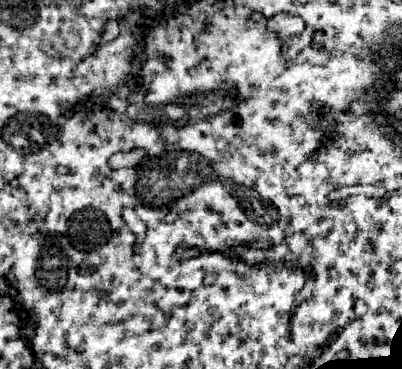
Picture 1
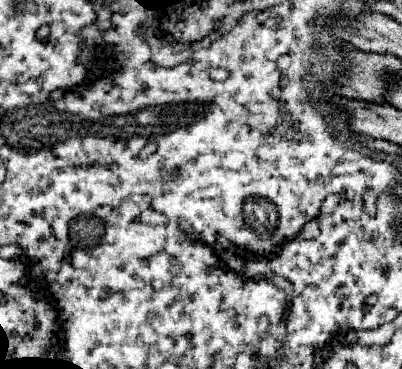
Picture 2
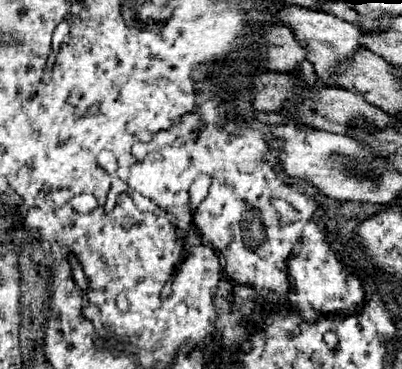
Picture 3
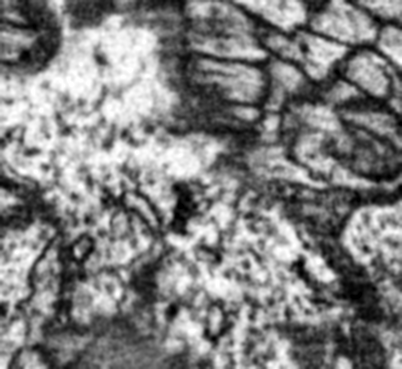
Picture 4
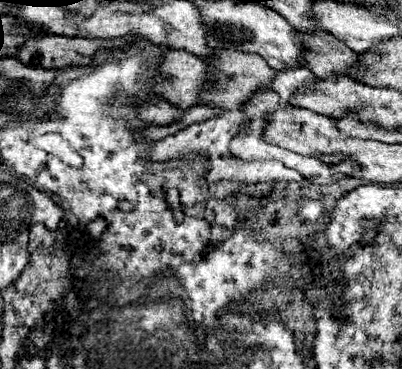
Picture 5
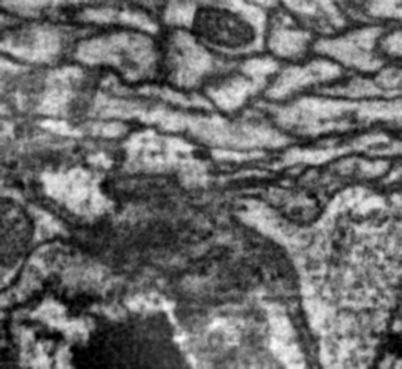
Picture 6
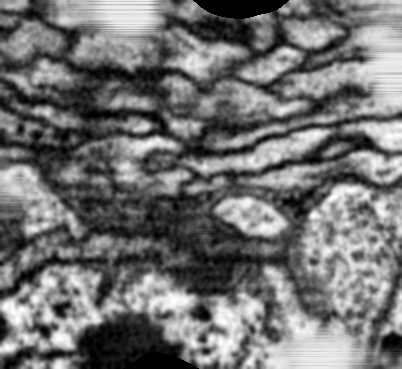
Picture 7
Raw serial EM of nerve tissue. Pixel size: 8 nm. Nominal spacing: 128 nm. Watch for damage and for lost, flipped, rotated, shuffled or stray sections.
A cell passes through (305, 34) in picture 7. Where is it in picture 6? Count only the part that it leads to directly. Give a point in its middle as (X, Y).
(358, 50)

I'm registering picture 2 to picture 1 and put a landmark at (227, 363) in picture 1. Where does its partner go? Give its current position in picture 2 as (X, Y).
(227, 364)

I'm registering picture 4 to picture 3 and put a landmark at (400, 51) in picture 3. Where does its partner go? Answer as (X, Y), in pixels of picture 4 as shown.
(394, 55)

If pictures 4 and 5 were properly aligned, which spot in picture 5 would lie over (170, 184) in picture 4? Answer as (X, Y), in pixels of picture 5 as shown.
(181, 188)

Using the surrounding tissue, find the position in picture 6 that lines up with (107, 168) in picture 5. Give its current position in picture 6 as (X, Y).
(99, 174)

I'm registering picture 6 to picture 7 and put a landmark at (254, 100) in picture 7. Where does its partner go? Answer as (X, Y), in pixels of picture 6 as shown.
(250, 104)

